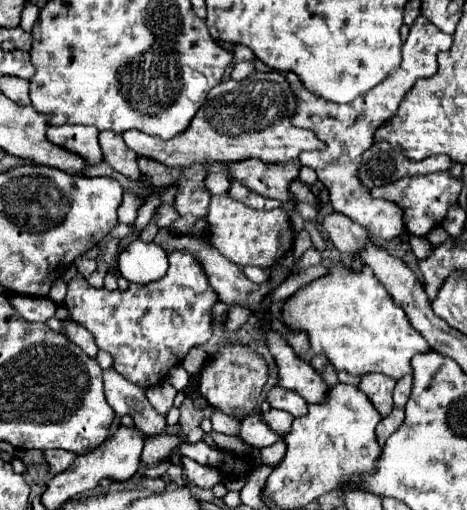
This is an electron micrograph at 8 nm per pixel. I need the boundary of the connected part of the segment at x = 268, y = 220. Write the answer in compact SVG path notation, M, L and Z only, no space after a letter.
M228 194L212 196L208 208L208 226L210 226L210 240L212 244L238 266L272 266L276 258L284 256L292 248L294 230L290 226L288 216L284 210L254 210L246 204L232 200Z

